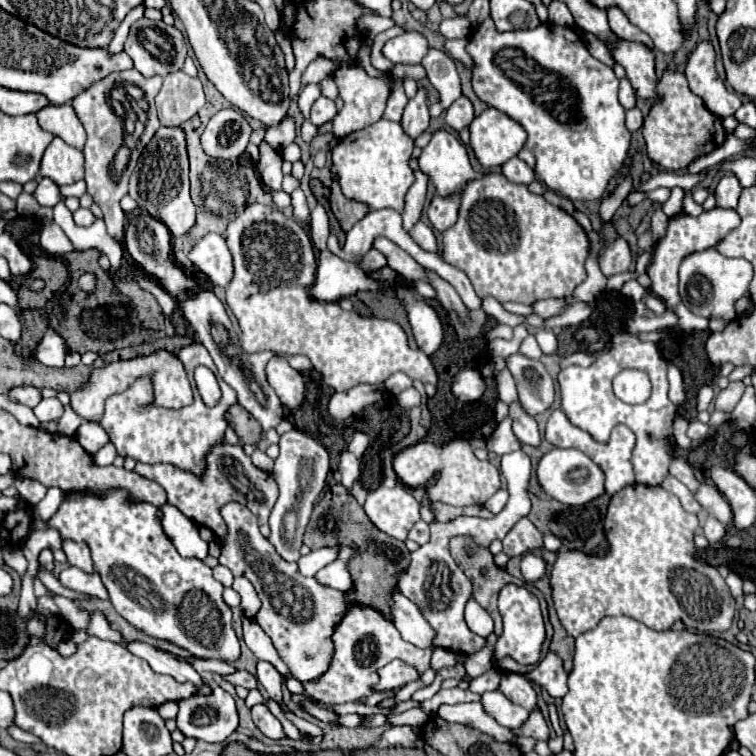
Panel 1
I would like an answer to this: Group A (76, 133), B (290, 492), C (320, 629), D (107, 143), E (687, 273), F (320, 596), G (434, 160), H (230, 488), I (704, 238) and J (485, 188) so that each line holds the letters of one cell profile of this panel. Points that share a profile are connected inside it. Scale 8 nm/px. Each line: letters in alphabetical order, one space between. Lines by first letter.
A
B
C F
D
E
G
H
I
J

